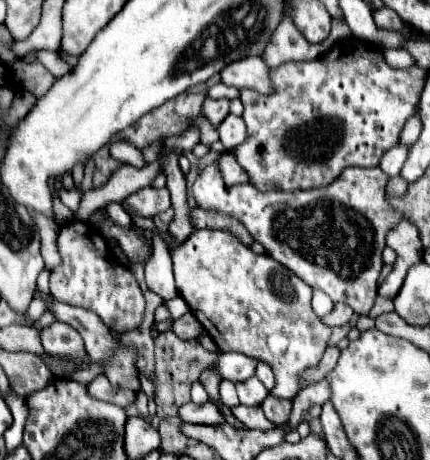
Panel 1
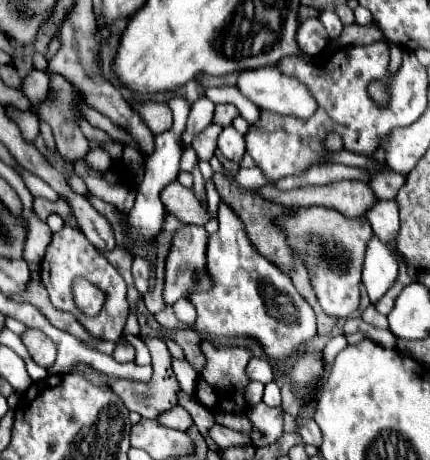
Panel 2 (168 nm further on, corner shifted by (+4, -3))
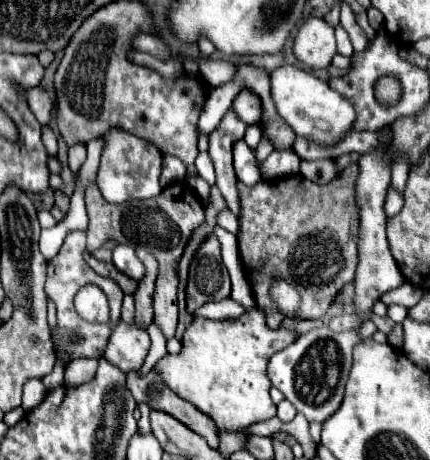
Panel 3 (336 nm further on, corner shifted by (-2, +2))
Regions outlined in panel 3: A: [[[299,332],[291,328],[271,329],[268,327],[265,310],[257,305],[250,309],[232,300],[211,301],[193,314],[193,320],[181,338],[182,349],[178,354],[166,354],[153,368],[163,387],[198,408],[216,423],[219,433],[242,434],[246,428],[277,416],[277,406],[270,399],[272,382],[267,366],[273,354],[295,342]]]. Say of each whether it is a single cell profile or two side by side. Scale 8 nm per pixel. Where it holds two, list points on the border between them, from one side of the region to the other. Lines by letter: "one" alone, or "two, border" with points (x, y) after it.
A: two, border (247, 309), (237, 317), (221, 319), (212, 319), (202, 315), (193, 317)

